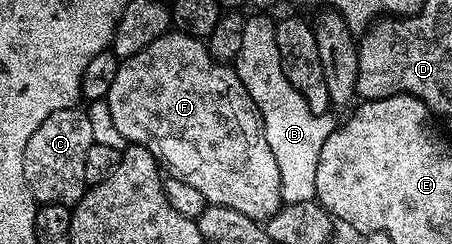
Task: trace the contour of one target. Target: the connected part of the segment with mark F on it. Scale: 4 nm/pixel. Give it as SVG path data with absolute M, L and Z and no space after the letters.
M169 30L163 36L158 36L152 44L142 48L137 54L126 57L117 70L117 78L113 78L113 86L109 86L105 107L107 107L108 114L111 115L112 126L124 136L124 141L127 144L139 144L141 147L149 149L157 157L160 165L166 171L167 168L171 171L168 173L174 179L201 190L201 194L206 198L208 204L241 210L241 214L260 222L268 221L283 204L281 198L281 170L277 170L277 158L273 158L273 150L269 150L269 142L265 142L263 122L259 118L259 111L255 109L253 98L249 98L249 94L245 90L241 78L236 74L234 67L230 63L216 60L211 54L211 49L207 47L202 39L178 30Z

